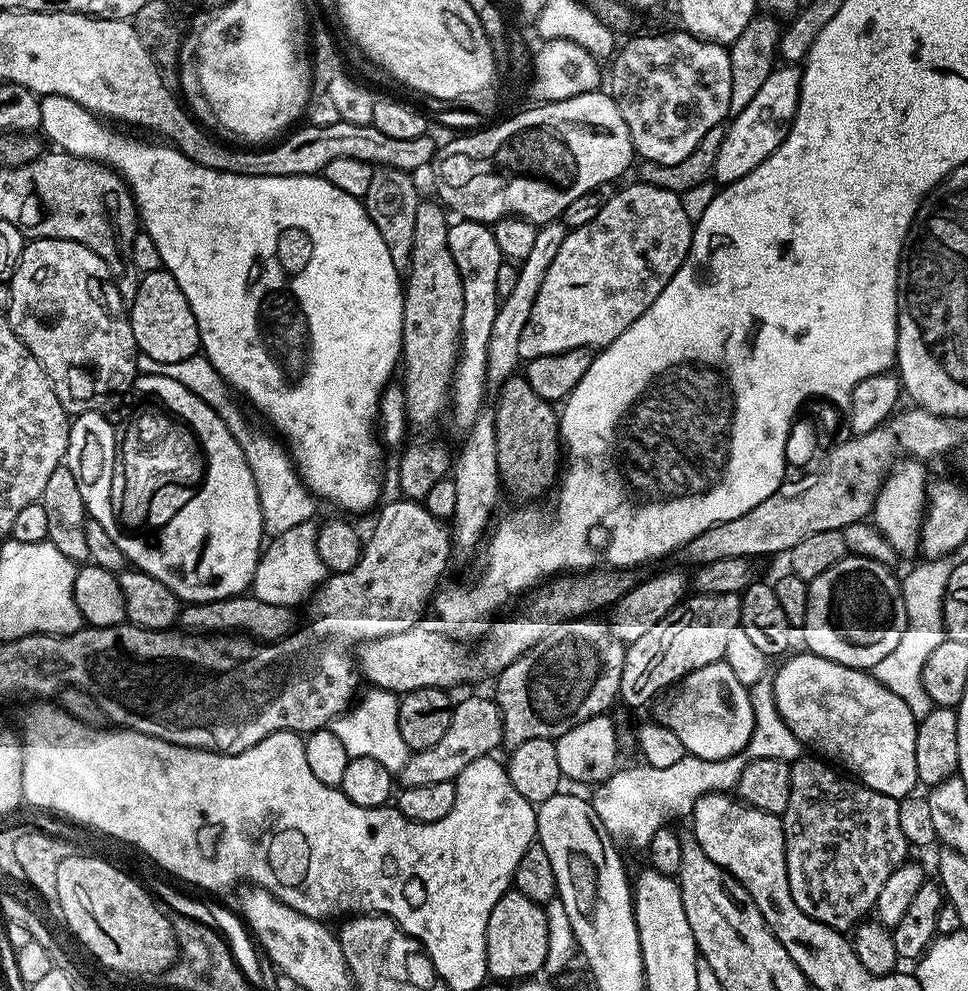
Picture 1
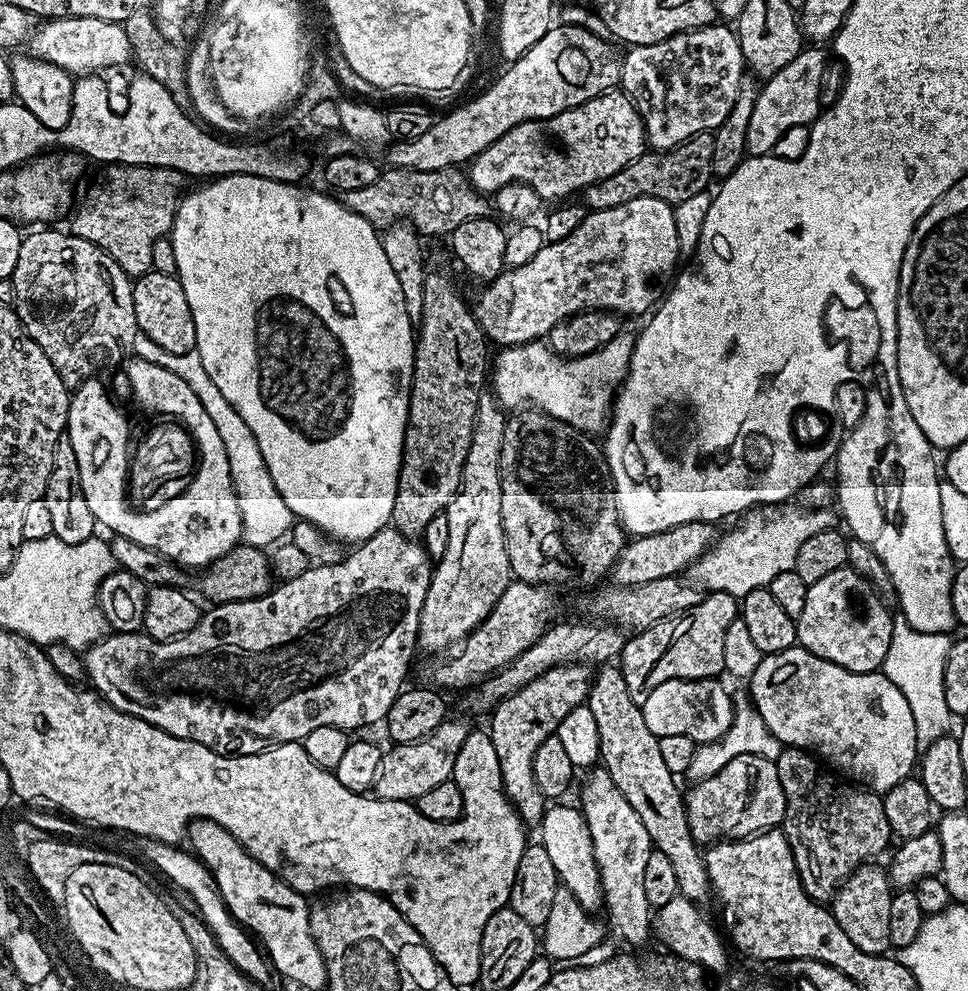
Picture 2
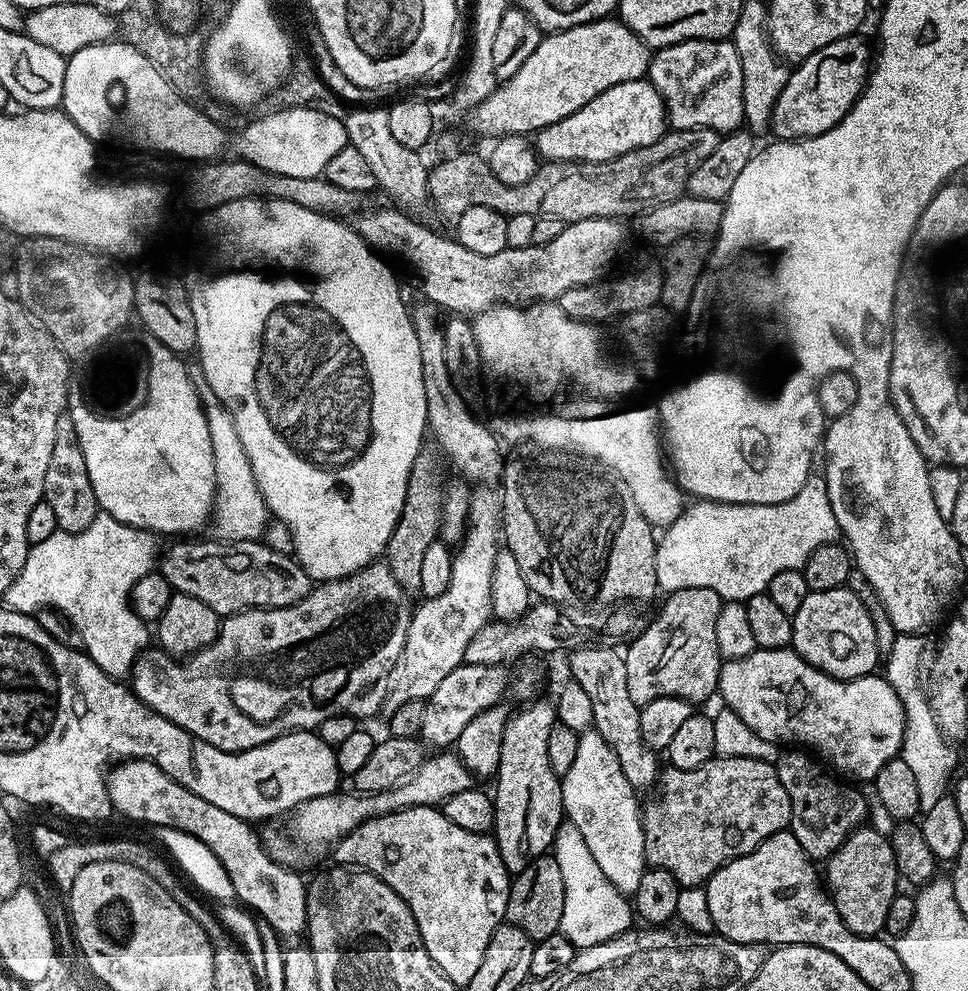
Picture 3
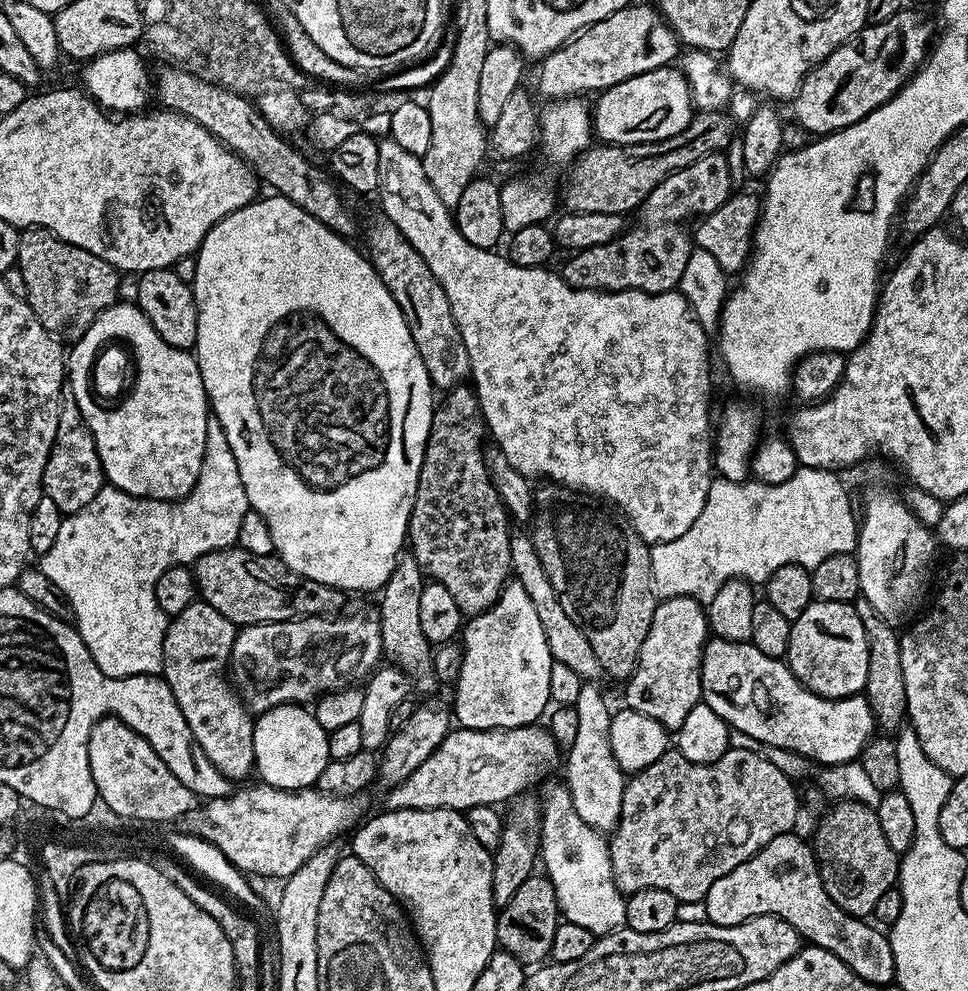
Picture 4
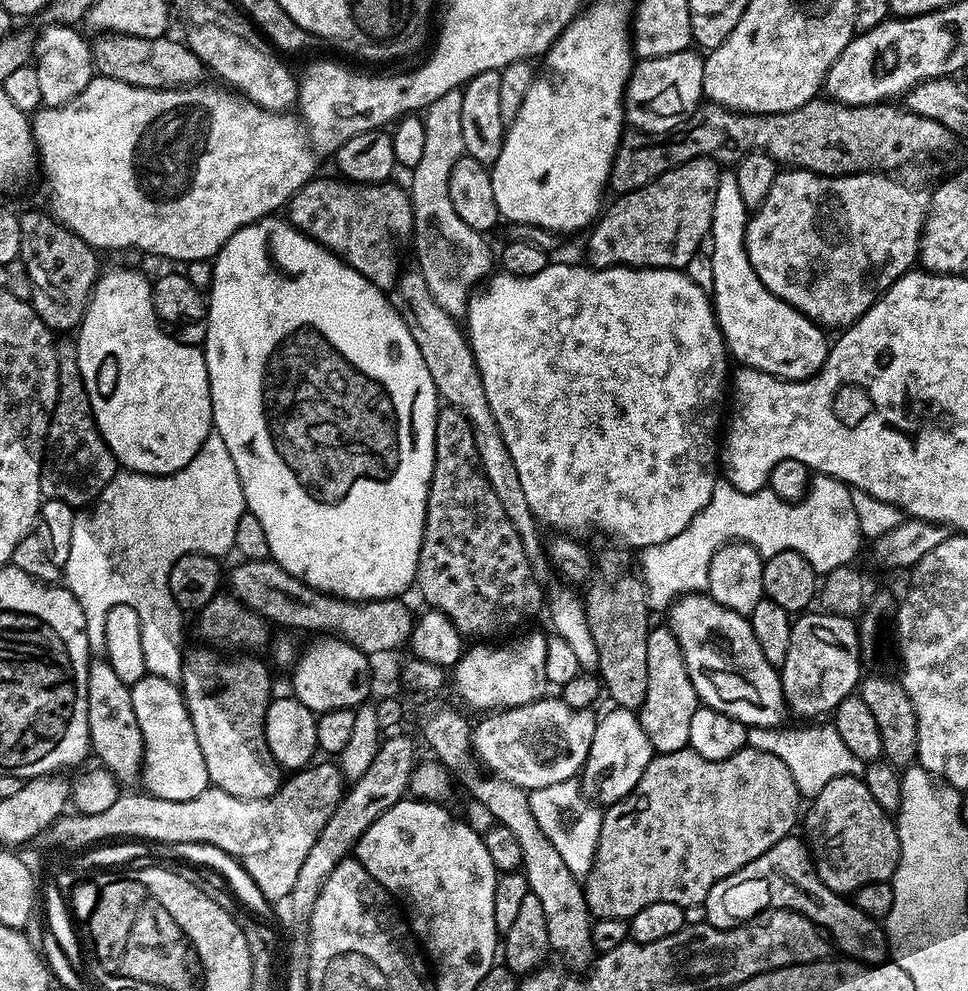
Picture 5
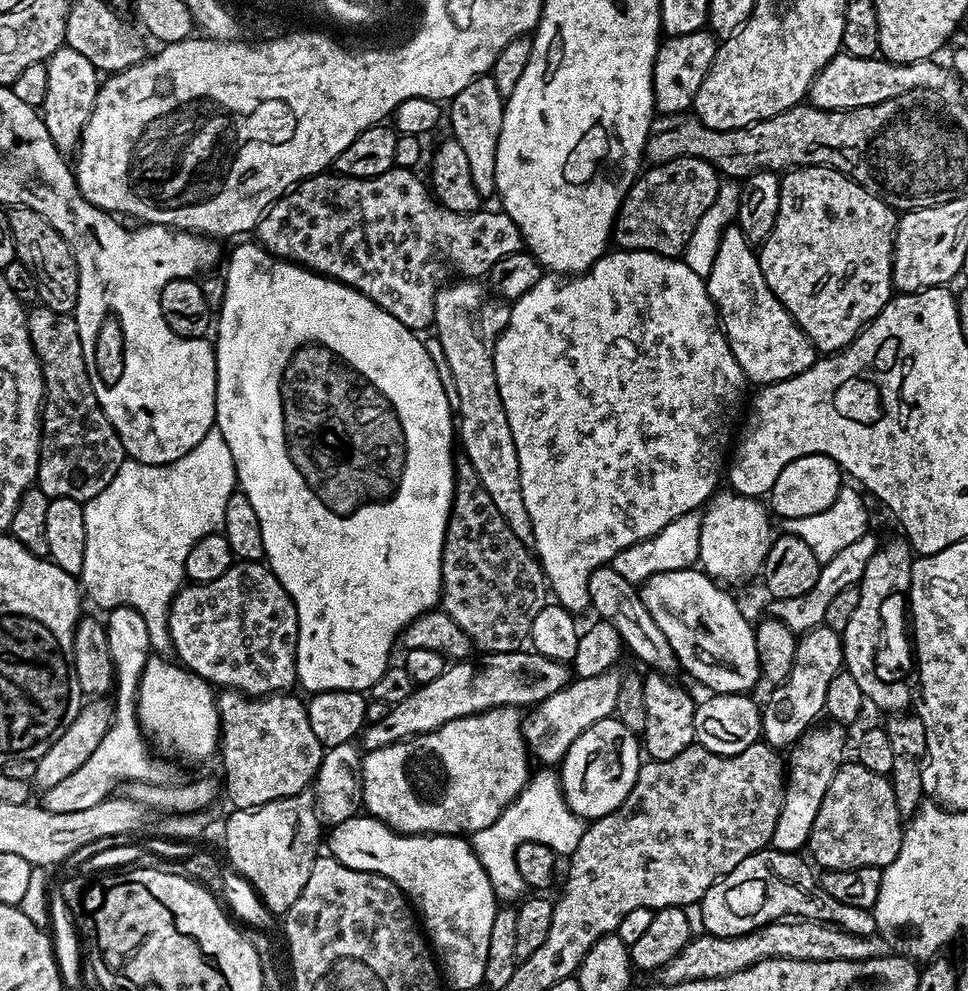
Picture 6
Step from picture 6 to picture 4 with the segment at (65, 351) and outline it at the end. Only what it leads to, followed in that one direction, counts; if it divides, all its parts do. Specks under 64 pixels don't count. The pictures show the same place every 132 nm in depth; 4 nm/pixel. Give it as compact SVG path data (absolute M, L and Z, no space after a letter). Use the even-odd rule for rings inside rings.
M65 391L58 414L58 434L54 438L52 453L44 471L43 495L50 497L60 512L67 514L85 508L105 484L94 434L90 434L90 426L86 426L82 410L78 410L78 402L72 391Z

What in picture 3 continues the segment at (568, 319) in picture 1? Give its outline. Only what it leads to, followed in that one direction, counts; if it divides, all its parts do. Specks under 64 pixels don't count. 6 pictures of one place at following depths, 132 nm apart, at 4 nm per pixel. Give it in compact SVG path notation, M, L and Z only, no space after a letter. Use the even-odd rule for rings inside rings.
M395 206L376 208L373 212L361 210L356 213L351 221L354 229L366 241L377 256L383 256L393 269L405 272L414 283L420 287L420 292L429 300L429 305L437 304L445 308L448 314L459 314L465 318L475 318L487 308L495 308L498 304L523 306L537 302L556 302L566 290L574 290L578 286L596 284L605 279L608 272L616 264L616 259L624 252L624 243L628 240L628 232L623 228L619 219L607 220L606 218L586 218L582 222L565 224L562 234L558 238L545 244L528 244L524 248L503 248L498 254L491 252L475 252L466 250L459 239L451 235L439 236L432 229L420 221L415 220L415 215L401 210Z

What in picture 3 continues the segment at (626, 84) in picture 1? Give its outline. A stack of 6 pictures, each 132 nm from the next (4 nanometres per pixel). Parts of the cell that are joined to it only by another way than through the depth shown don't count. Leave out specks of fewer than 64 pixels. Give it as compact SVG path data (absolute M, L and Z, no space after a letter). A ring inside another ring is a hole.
M731 39L687 40L674 46L657 48L652 52L646 78L662 98L669 129L709 128L724 134L730 126L744 124L742 62Z

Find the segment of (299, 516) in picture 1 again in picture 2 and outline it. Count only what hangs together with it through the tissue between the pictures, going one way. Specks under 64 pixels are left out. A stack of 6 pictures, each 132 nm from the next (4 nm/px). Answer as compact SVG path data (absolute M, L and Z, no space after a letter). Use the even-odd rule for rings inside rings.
M139 330L134 334L131 355L137 360L154 362L154 366L166 366L170 374L178 374L178 378L182 378L182 382L186 382L186 386L198 394L198 402L202 402L206 414L210 414L214 426L218 426L218 434L226 445L226 458L230 458L232 485L238 498L238 510L242 514L243 543L261 550L279 545L292 531L294 517L290 506L286 506L282 494L278 494L278 486L274 486L274 478L270 478L270 470L266 470L266 462L262 462L262 450L258 450L258 442L250 426L242 422L242 414L238 414L238 410L226 402L222 390L218 390L210 374L206 374L206 366L202 366L200 355L195 350L186 354L170 354L170 350L158 346L158 342L146 338L146 334Z

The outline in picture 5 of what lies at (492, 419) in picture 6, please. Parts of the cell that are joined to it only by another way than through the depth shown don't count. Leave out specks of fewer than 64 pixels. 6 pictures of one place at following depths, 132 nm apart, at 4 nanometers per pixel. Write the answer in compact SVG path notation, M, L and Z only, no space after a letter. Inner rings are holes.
M462 91L442 94L423 113L426 142L418 166L410 170L412 176L412 234L410 244L416 247L415 267L426 278L434 302L454 317L468 311L468 297L481 282L494 272L494 248L487 244L477 229L466 226L450 202L452 171L458 158L466 155L462 142ZM484 239L484 240L483 240ZM493 264L493 268L492 268ZM480 280L480 281L479 281ZM477 283L477 284L476 284ZM476 284L476 285L475 285Z

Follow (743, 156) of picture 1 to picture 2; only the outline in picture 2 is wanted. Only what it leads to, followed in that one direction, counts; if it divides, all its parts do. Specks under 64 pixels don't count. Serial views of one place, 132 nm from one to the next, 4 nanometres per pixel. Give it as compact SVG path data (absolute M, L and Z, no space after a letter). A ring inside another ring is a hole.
M820 46L805 47L778 74L763 81L758 98L754 102L754 111L750 114L750 127L746 130L747 155L767 156L772 148L791 128L800 128L811 125L820 115L820 87L824 84L824 52ZM812 47L812 48L811 48Z

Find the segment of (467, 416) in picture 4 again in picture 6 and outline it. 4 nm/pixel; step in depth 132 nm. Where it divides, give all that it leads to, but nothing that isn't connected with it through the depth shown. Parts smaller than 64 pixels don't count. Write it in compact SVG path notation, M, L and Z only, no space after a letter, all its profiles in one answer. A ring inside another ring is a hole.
M462 456L455 465L455 498L452 499L451 517L443 542L441 609L471 638L479 651L486 654L519 651L531 635L535 615L550 598L544 571L531 547L514 534L491 501L473 464Z

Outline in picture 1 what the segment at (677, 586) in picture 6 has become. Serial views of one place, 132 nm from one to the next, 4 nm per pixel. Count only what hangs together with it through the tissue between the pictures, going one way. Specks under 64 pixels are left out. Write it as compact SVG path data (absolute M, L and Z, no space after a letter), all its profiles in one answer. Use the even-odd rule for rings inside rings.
M807 650L801 652L801 656L789 655L783 661L785 664L777 670L776 677L774 672L770 680L776 709L788 729L796 735L801 745L808 747L809 744L813 748L809 749L817 757L839 766L870 790L893 796L898 801L913 795L918 788L918 766L914 758L918 721L914 714L910 714L910 706L906 706L898 694L877 682L871 671L842 666Z

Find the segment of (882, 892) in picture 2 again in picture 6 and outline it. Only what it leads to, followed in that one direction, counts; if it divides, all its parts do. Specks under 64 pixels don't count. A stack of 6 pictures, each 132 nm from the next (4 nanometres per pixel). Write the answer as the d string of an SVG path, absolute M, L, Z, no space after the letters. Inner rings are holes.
M844 762L834 774L822 806L818 806L818 818L814 818L806 848L812 851L811 859L816 859L824 870L882 870L898 858L903 837L902 817L894 803L891 779L874 774L874 770L866 770L861 764Z

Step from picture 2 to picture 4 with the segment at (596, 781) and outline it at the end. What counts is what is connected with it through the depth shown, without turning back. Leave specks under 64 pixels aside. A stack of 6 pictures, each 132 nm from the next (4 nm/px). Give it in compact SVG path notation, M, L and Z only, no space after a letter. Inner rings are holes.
M596 682L581 683L574 705L578 714L578 734L574 746L567 749L568 780L570 798L574 798L574 810L591 828L601 834L611 833L622 810L622 794L626 783L626 773L618 766L610 746L610 722L613 713L608 712L608 700L600 693L601 685Z

